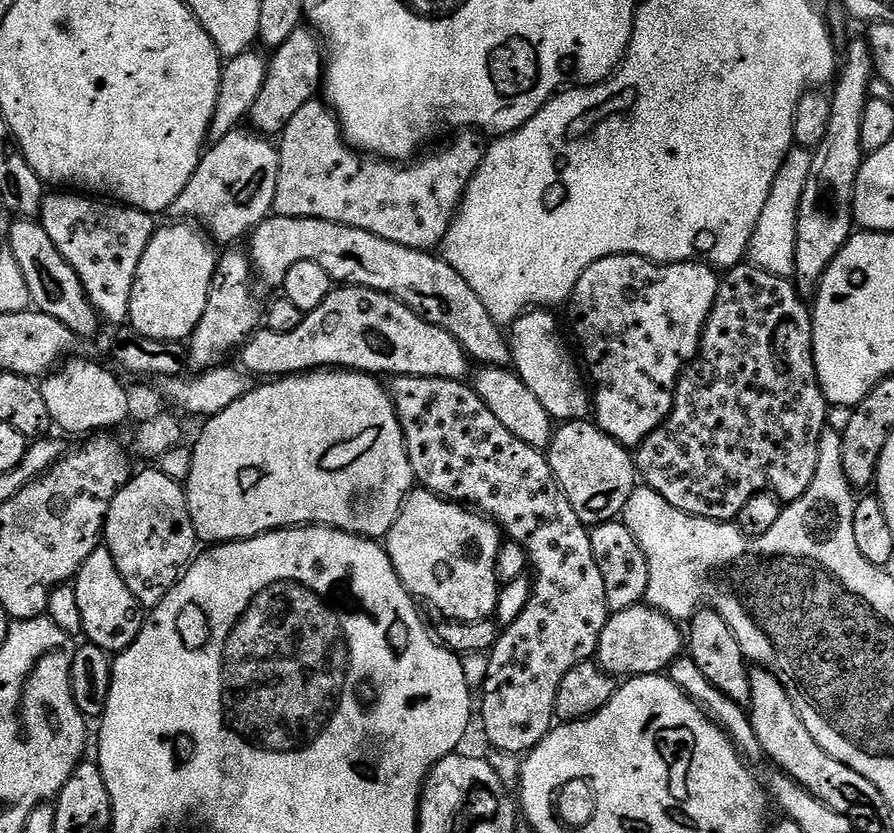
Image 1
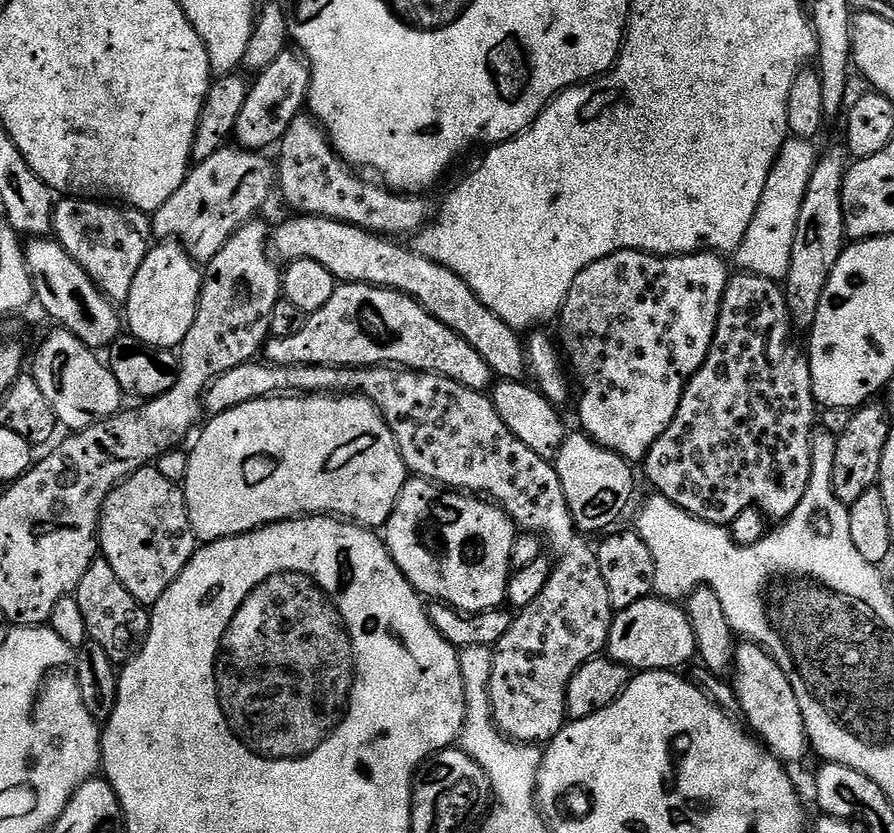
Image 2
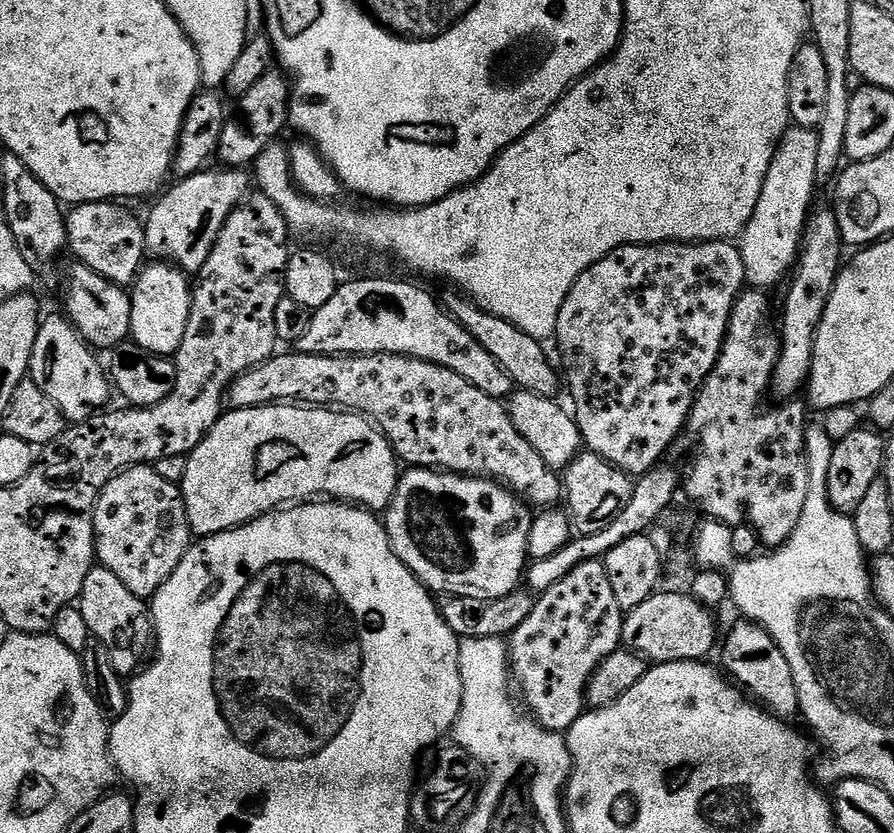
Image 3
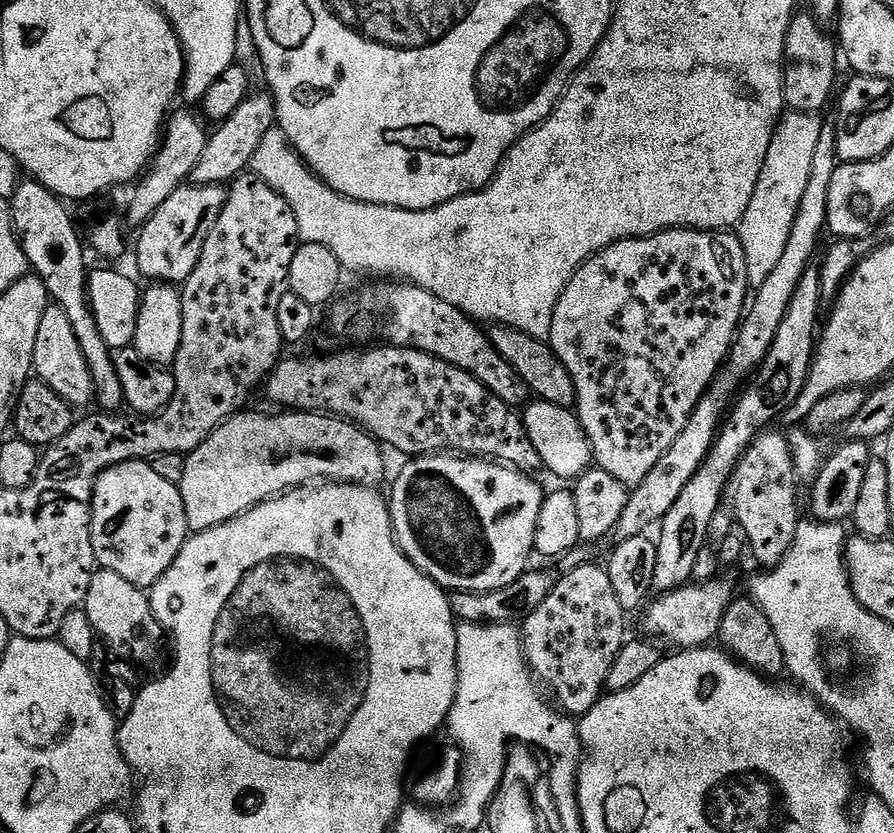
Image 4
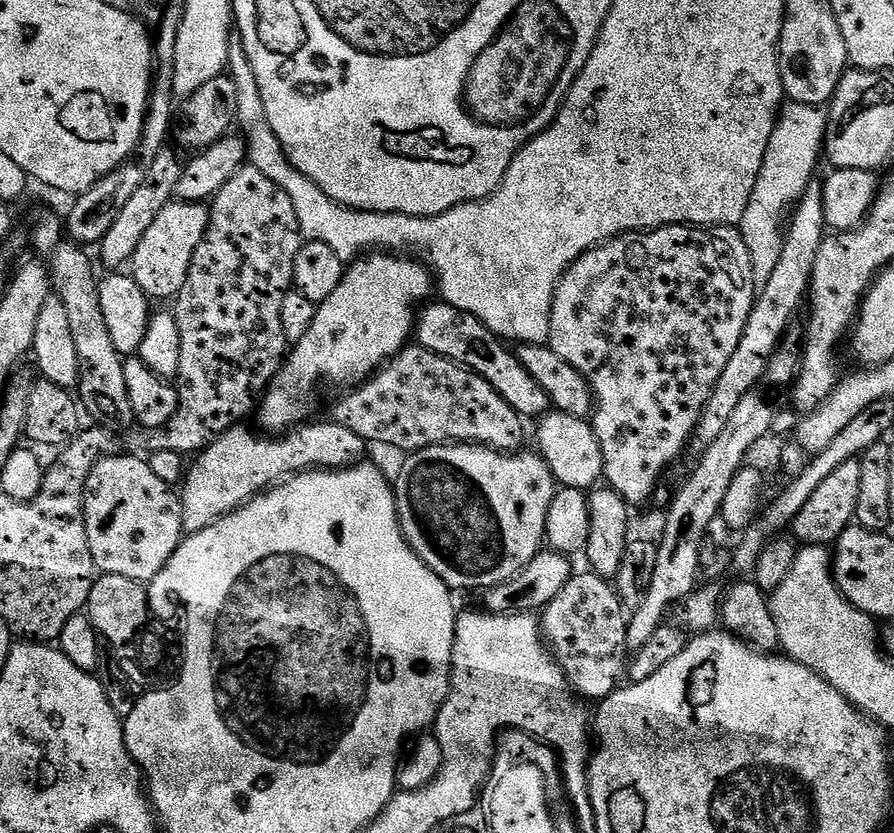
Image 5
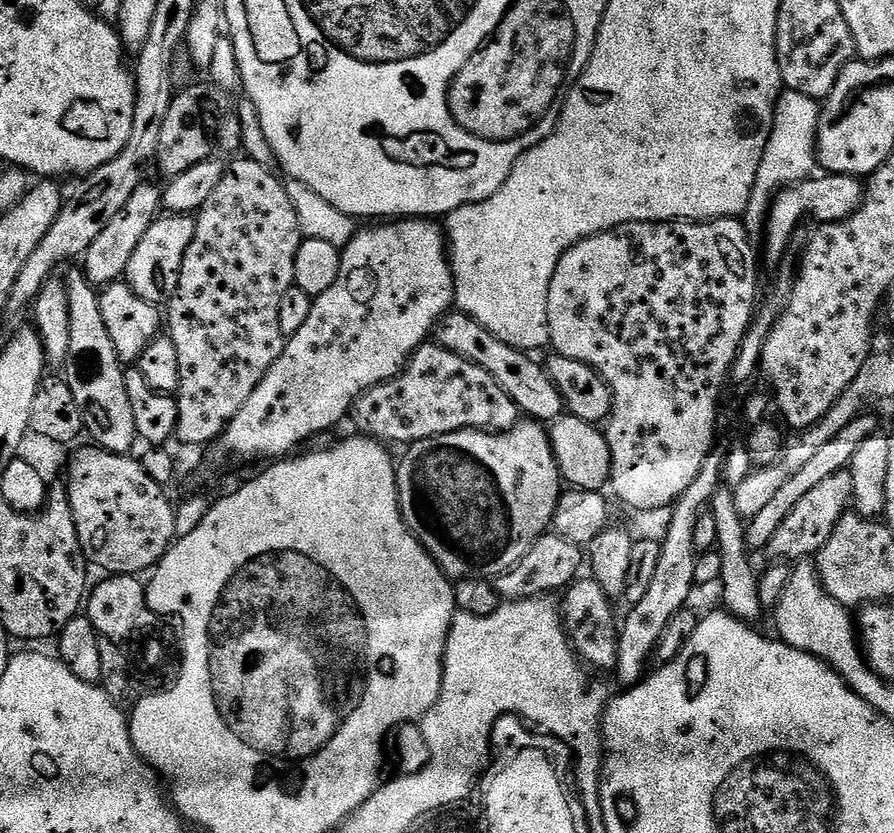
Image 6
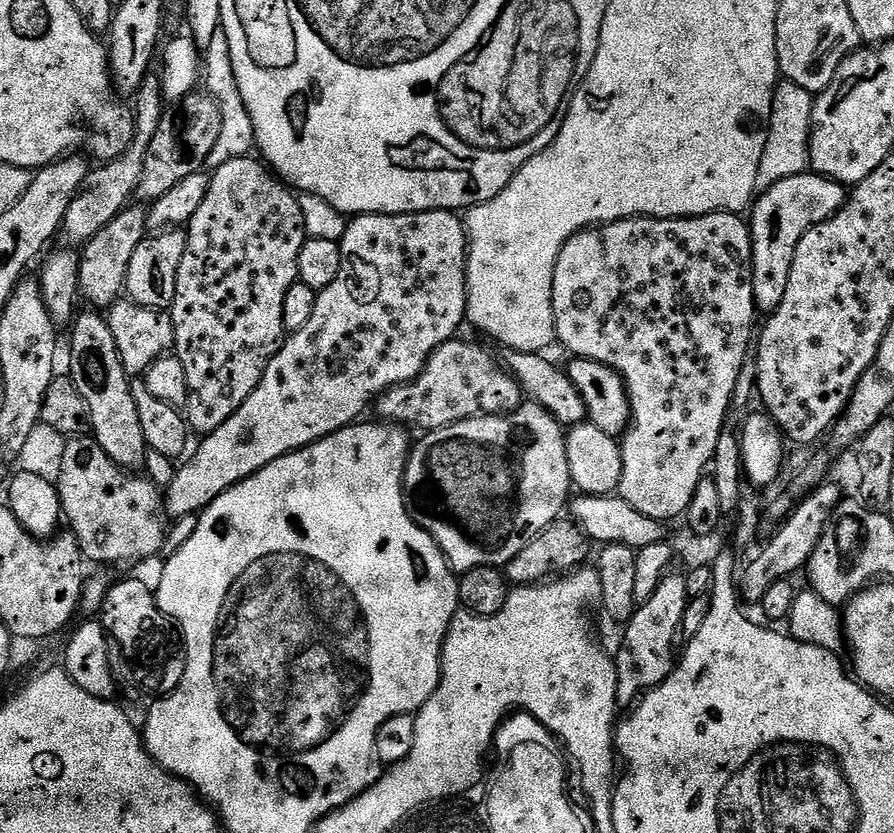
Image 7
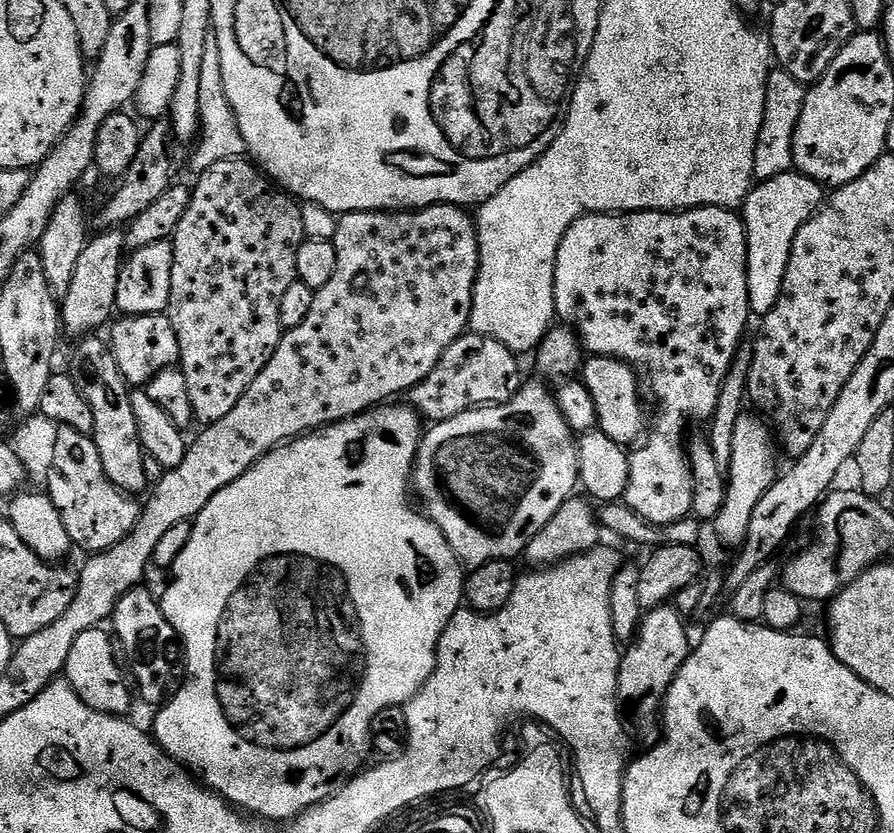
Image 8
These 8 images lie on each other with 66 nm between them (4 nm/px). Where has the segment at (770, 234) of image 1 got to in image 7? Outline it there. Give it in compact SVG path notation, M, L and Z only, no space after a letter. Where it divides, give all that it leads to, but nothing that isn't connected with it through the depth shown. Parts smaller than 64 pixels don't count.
M786 79L777 83L774 102L770 106L766 150L762 150L762 162L758 162L757 189L769 188L774 182L782 182L782 178L794 178L794 174L809 171L808 135L812 133L813 103L813 93L802 90L802 86Z

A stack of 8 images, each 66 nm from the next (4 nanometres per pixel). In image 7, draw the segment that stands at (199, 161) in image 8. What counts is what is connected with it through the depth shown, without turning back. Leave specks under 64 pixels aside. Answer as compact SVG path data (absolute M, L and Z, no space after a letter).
M224 28L214 30L213 39L204 49L202 64L202 84L203 87L206 86L205 93L219 106L222 120L218 139L214 142L214 148L207 156L206 162L209 169L215 170L218 166L233 161L234 158L249 155L255 147L255 136L248 111L242 102L241 92L237 88L237 80L234 78L233 66L230 62L229 42L226 39Z

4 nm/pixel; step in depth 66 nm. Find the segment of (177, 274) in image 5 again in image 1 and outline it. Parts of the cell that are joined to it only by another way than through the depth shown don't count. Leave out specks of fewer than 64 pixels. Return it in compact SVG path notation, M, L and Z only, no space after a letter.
M237 130L226 134L226 138L222 138L222 142L217 144L212 144L211 147L205 151L204 155L200 157L200 164L194 170L194 174L190 178L190 182L186 182L186 190L182 190L182 194L178 194L178 198L172 204L170 209L171 215L176 215L173 217L179 218L184 222L195 222L217 245L223 246L223 244L228 244L224 246L232 246L235 240L240 240L251 234L252 231L258 225L267 220L269 216L273 215L272 203L274 202L274 194L278 190L278 170L280 169L280 149L269 137L255 131L247 130Z

